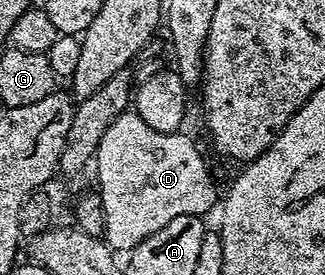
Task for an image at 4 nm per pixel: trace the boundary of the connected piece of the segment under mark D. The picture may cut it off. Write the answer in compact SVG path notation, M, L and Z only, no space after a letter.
M134 111L121 114L117 123L105 131L94 164L99 165L97 192L105 207L105 240L112 250L136 249L153 231L161 231L165 223L177 219L177 215L203 217L214 205L216 208L221 189L219 193L202 151L185 134L153 131Z

